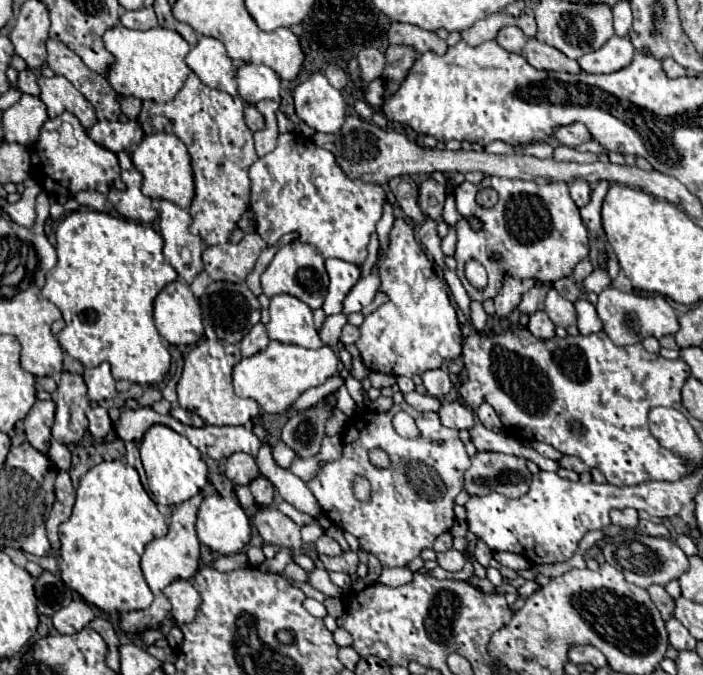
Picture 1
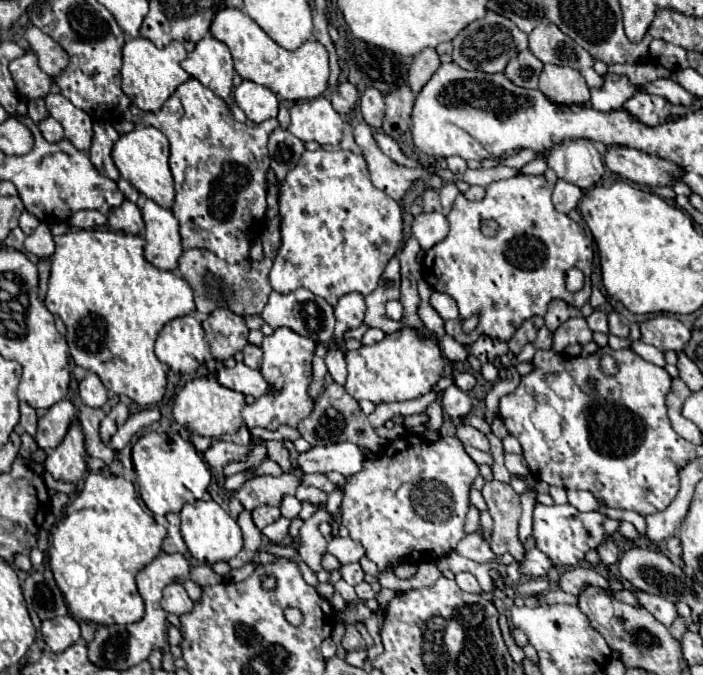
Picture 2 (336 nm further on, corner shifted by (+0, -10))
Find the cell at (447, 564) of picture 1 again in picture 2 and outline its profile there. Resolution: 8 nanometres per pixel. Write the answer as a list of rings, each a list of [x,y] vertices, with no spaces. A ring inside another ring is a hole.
[[[468,572],[456,574],[456,584],[460,586],[460,590],[470,592],[470,594],[480,594],[482,592],[480,586],[478,586],[478,582],[476,582],[476,578],[472,574],[468,574]]]

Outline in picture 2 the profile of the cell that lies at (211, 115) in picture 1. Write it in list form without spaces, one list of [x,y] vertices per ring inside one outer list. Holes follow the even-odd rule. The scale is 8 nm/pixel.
[[[196,78],[180,84],[176,92],[166,100],[158,112],[146,112],[142,124],[158,128],[170,142],[170,170],[174,176],[176,198],[172,214],[180,224],[180,238],[184,248],[206,248],[218,258],[236,264],[250,258],[250,244],[256,236],[256,228],[266,218],[266,190],[268,190],[268,138],[278,128],[278,120],[266,120],[258,126],[240,124],[228,112],[228,104],[212,90],[202,86]]]

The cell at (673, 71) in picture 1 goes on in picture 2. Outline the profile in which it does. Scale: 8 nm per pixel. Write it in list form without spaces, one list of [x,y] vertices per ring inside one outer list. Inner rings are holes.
[[[636,92],[630,100],[626,100],[622,104],[622,110],[630,112],[638,122],[642,122],[644,126],[650,126],[650,128],[664,122],[668,108],[670,108],[670,104],[666,104],[664,98],[656,98],[646,92]]]

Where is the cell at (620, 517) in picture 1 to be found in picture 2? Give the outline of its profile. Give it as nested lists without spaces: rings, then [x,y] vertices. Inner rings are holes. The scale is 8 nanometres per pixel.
[[[608,540],[608,542],[600,544],[596,550],[598,550],[598,556],[600,556],[602,564],[610,566],[610,564],[618,562],[618,548],[616,548],[616,544],[614,544],[612,540]]]

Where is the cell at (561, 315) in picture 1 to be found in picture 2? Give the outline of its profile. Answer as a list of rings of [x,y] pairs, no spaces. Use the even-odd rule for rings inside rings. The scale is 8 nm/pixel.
[[[572,318],[554,332],[552,350],[562,352],[568,344],[586,344],[586,342],[592,342],[592,330],[588,328],[584,318]]]

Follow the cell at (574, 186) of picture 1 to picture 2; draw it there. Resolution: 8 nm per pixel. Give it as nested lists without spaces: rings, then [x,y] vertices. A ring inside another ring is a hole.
[[[564,180],[556,182],[552,202],[554,202],[554,208],[558,212],[568,214],[570,210],[574,210],[578,206],[580,198],[582,198],[582,190],[576,184],[570,184],[570,182],[564,182]]]

